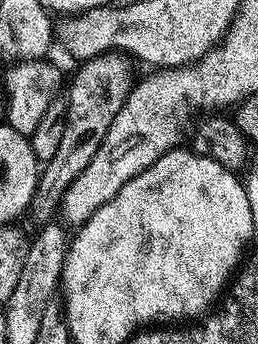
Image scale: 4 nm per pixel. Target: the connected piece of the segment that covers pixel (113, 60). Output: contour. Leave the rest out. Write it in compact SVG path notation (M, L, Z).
M103 51L98 57L83 60L72 79L72 84L66 87L66 110L64 112L64 128L62 142L58 145L54 157L43 164L36 181L36 192L28 206L27 214L32 215L36 225L48 225L57 218L60 209L60 199L70 189L74 177L94 161L94 153L98 153L98 145L106 137L114 117L118 117L118 109L132 92L133 60L119 51Z

